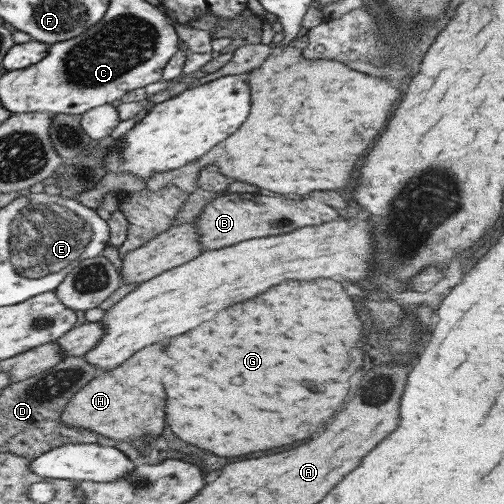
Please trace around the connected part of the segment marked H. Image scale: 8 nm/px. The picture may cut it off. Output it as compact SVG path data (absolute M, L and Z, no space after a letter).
M165 342L145 346L117 367L100 372L69 398L60 415L61 423L93 431L116 442L141 438L149 444L153 439L151 436L157 436L161 428L165 428L165 392L161 390L161 374L167 372L171 364L163 354L165 346Z

